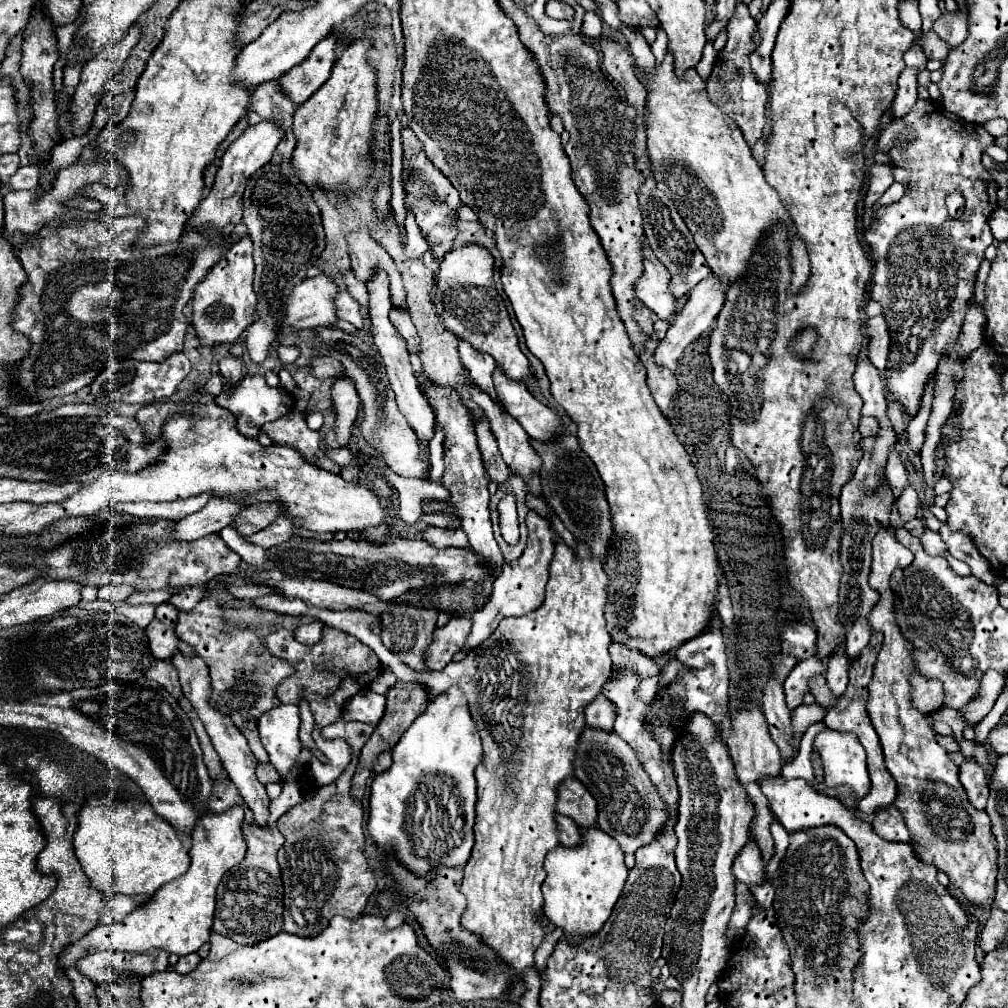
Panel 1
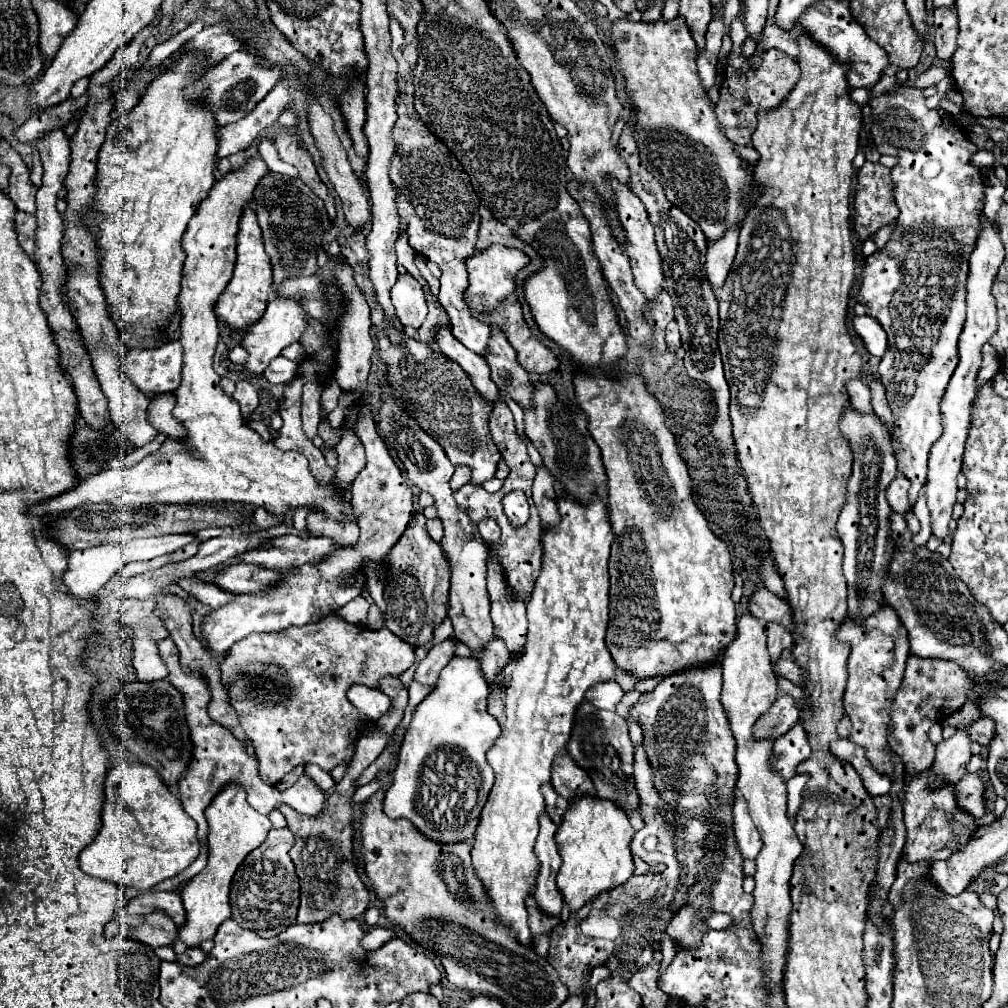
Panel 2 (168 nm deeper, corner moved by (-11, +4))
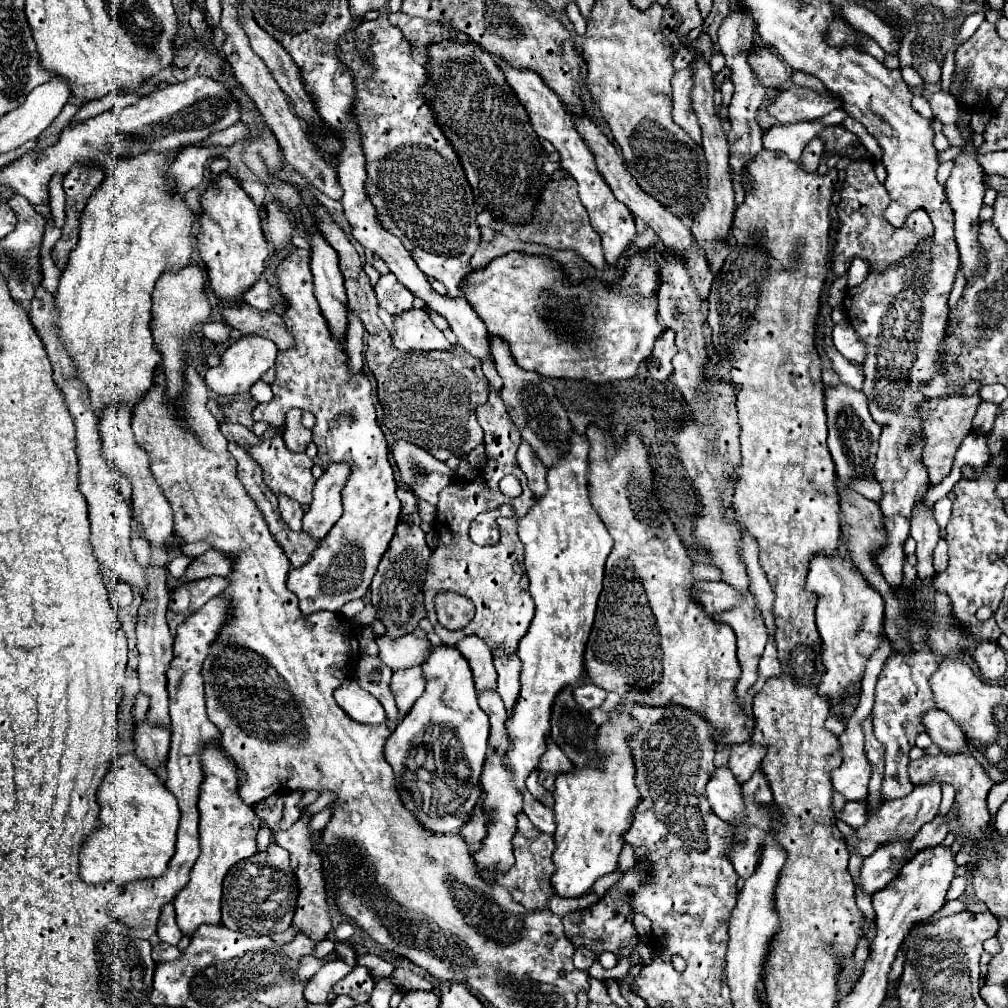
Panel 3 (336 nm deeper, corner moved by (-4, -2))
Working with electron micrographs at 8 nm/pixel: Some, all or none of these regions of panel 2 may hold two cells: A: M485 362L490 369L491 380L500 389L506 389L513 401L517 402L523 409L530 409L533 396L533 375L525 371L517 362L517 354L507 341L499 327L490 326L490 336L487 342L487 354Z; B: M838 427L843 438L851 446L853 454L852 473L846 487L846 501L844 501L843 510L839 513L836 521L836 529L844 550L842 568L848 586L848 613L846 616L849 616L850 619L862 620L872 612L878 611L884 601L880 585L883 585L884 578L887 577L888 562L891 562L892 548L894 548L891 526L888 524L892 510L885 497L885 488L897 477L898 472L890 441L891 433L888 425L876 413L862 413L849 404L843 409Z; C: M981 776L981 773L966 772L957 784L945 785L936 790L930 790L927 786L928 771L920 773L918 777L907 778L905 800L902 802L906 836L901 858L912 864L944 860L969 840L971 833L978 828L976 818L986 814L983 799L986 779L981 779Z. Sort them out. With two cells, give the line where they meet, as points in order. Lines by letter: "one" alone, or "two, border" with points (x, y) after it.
A: one
B: one
C: two, border (954, 785), (953, 793), (956, 804), (975, 818)

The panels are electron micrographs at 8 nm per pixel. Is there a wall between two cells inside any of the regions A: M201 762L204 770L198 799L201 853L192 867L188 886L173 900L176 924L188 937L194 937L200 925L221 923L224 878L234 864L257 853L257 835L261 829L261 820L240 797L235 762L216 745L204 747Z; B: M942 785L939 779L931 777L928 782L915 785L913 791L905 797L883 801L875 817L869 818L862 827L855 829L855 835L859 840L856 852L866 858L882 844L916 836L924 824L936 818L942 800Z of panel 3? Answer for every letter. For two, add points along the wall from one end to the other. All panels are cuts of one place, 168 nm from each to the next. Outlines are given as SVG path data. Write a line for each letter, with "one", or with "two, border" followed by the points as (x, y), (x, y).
A: one
B: one

